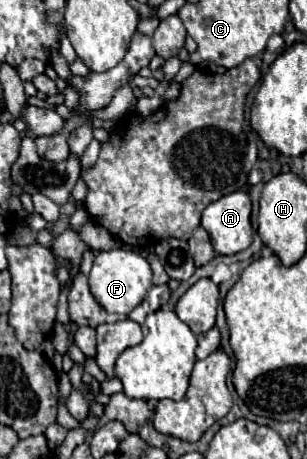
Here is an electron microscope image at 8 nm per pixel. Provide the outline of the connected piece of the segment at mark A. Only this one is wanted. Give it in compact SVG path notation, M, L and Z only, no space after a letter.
M231 192L211 202L201 216L201 226L209 232L217 254L237 254L249 248L251 230L251 198L247 192Z

